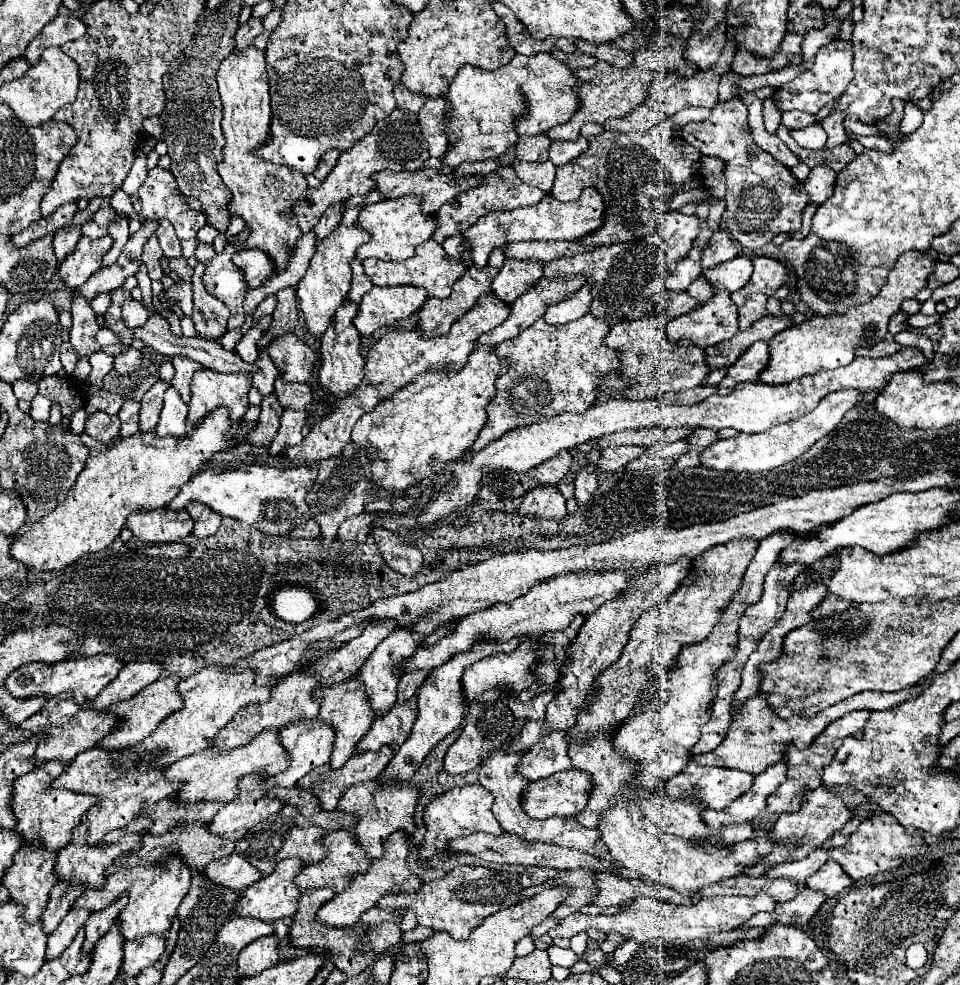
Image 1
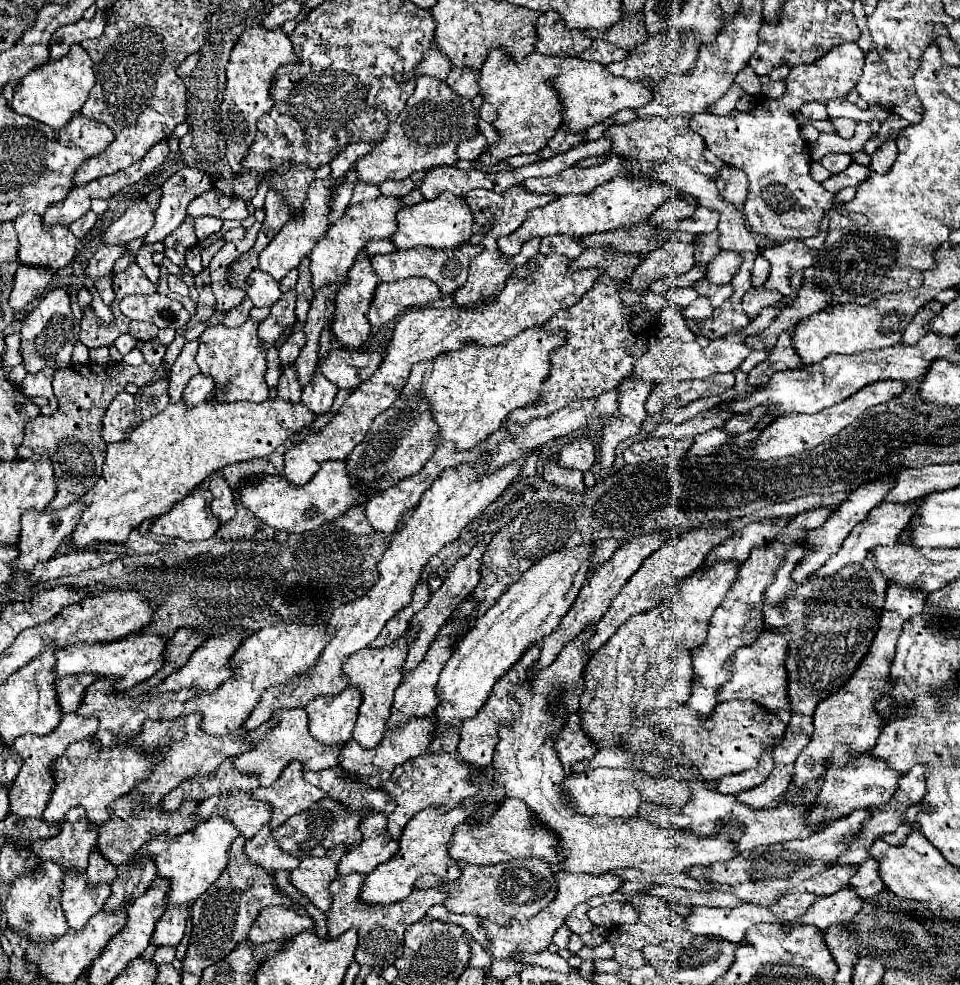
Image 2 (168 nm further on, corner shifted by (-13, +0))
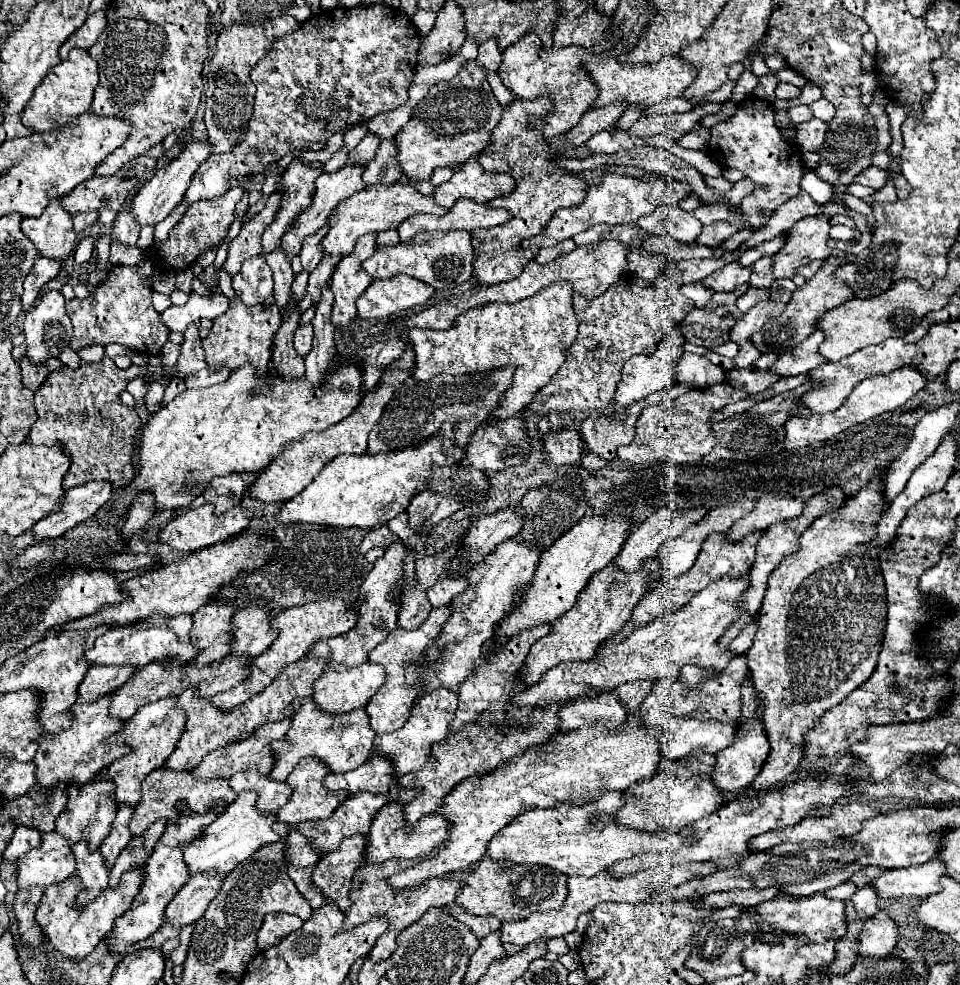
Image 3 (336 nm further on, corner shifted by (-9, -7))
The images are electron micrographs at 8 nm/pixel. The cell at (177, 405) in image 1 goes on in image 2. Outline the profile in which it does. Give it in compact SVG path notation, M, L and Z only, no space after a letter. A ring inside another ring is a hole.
M197 374L189 380L189 384L185 386L183 390L183 400L185 400L185 406L187 408L195 408L197 404L205 402L209 392L213 390L213 380L203 376L203 374Z

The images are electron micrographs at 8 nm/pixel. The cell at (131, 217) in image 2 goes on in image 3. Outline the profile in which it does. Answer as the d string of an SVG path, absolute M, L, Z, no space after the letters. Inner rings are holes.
M191 141L171 163L167 163L165 167L161 167L141 189L139 193L135 195L133 199L133 215L137 219L137 223L143 227L143 225L157 225L159 221L163 221L171 211L173 207L183 199L189 183L191 183L191 177L193 173L197 171L197 167L209 157L209 153L213 151L213 145L209 141Z

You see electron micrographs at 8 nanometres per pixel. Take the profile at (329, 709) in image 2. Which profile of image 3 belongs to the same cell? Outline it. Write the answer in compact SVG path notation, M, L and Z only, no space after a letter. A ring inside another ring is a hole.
M365 661L357 667L345 667L343 663L333 663L333 665L327 665L321 677L315 681L313 699L323 711L347 713L347 711L365 707L365 703L369 703L369 699L377 693L383 681L385 681L385 669L381 669L377 663Z

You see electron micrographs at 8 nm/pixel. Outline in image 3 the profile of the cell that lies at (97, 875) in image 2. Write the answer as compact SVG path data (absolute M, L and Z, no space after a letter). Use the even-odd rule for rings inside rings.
M119 803L119 811L117 811L117 817L113 821L113 827L111 827L111 833L109 837L101 843L101 853L103 857L109 861L107 867L113 865L113 861L117 859L117 855L127 847L129 843L129 819L133 815L133 807L131 805L123 805Z

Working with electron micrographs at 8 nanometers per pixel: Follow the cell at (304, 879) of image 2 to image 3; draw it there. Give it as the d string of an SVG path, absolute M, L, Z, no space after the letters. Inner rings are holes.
M365 835L345 837L337 851L331 851L315 865L313 883L333 901L341 911L349 909L349 887L353 887L355 871L365 863Z

